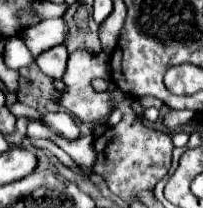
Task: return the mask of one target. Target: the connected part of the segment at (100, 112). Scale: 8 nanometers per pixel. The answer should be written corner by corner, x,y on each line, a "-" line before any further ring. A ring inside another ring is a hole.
75,51
69,55
67,69
61,77
61,81
65,83
65,89
61,91
57,105
63,107
67,113
71,113
81,123
101,123
115,109
113,97
109,93
97,93
91,87
93,77
101,77
99,73
109,73
109,55
91,53
91,51

